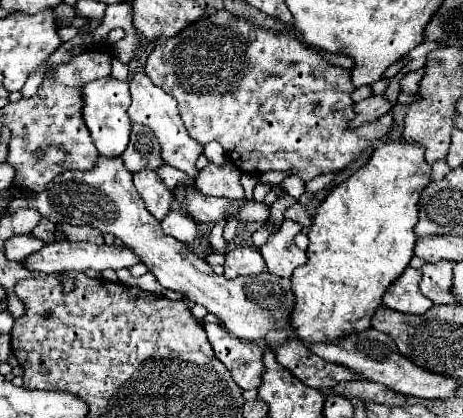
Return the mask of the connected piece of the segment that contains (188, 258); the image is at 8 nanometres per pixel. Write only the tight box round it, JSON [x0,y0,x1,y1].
[19,157,297,341]

